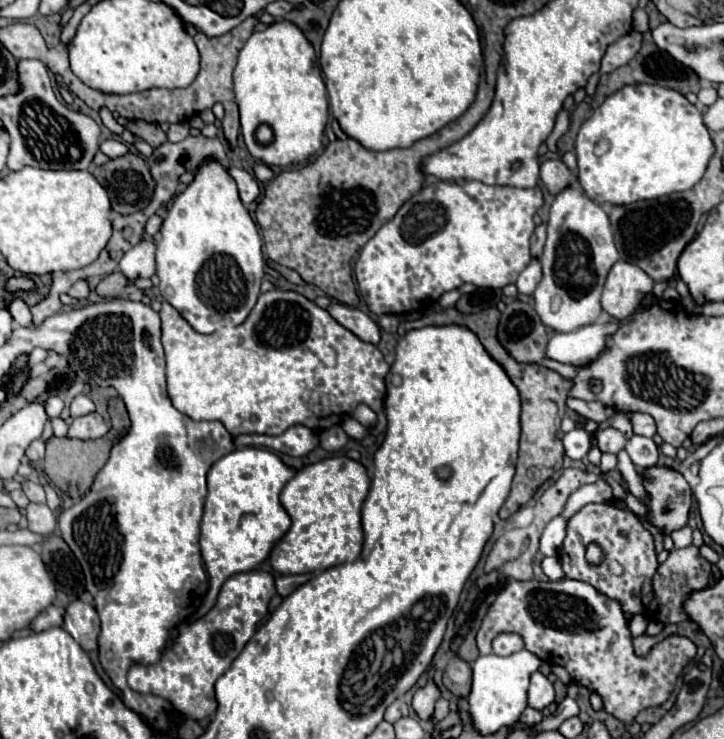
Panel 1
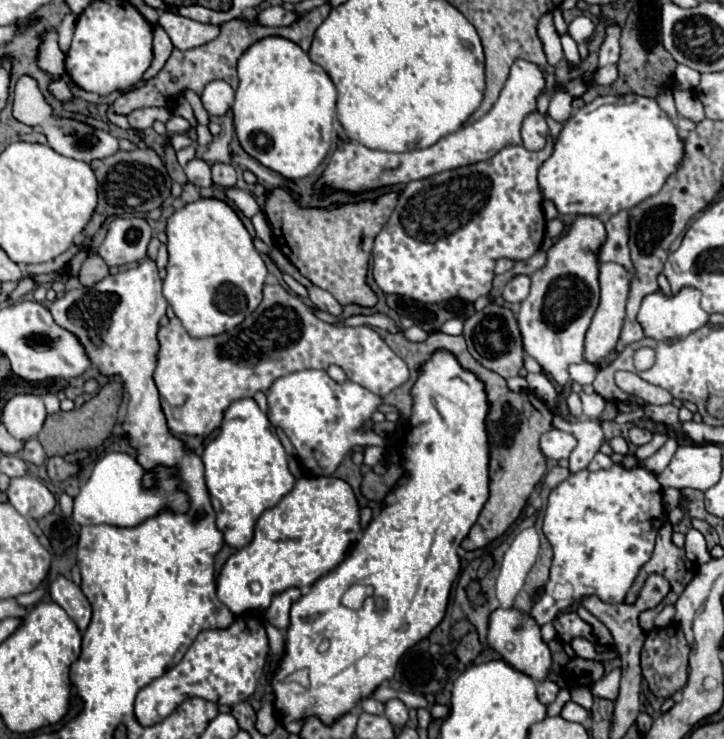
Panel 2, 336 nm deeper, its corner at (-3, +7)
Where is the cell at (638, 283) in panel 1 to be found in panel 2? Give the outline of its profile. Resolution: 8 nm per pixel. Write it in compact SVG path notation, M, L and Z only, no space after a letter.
M604 262L600 264L600 288L602 288L602 296L600 296L600 306L592 318L592 324L586 332L586 344L584 344L584 358L592 364L600 364L616 346L618 338L620 338L620 330L624 324L624 316L626 316L626 300L628 300L628 292L630 292L630 278L628 278L628 270L622 264L616 262Z

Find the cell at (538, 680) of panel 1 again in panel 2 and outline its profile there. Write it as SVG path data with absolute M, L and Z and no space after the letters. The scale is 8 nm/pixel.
M498 608L496 612L492 612L490 630L488 630L488 644L496 652L500 652L500 656L508 664L512 664L516 670L528 674L532 680L536 680L536 682L546 680L550 666L552 666L552 654L540 638L540 626L532 618L528 618L528 614L522 614L514 608L508 608L508 610Z

